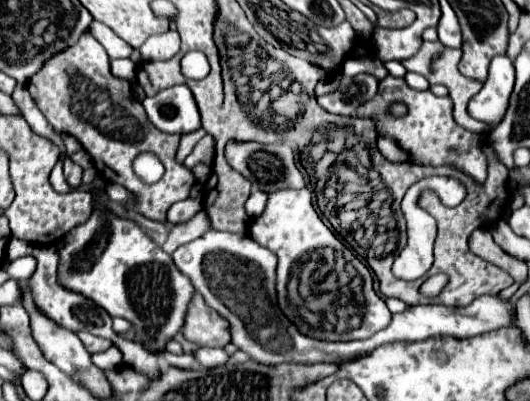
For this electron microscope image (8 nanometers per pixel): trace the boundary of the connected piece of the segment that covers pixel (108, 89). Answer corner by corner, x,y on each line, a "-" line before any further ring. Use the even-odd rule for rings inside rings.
87,33
81,35
77,45
69,47
47,61
47,65
29,79
27,89
39,111
47,117
55,131
73,135
81,147
93,157
93,165
105,183
123,185
133,199
123,203
129,213
139,213
153,221
165,221
173,203
189,197
195,177
191,169
177,163
175,153
179,147
179,135
157,131
147,121
143,105
133,99
129,81
111,75
109,55
105,55
99,41
-
139,153
153,153
165,167
165,179
157,183
143,183
133,171
133,159

